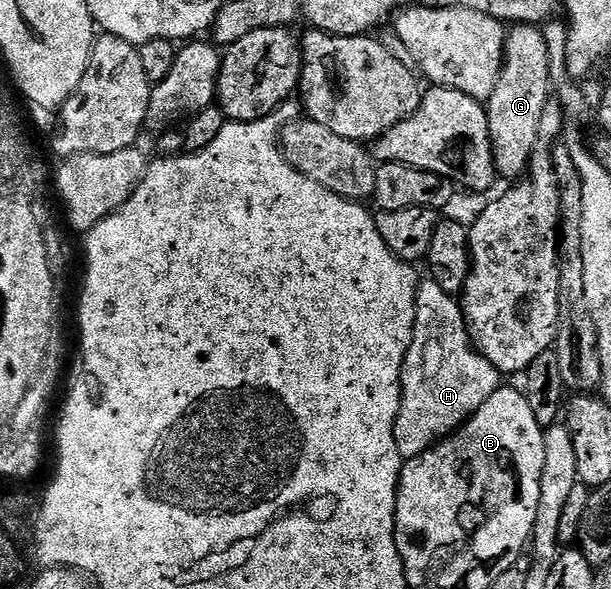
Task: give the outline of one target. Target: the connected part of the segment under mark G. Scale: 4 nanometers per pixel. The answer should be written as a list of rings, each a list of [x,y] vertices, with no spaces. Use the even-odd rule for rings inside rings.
[[[514,25],[506,32],[505,60],[485,110],[497,176],[506,177],[509,183],[528,174],[529,160],[539,139],[539,123],[543,123],[543,111],[551,99],[549,45],[541,32],[535,25]]]

